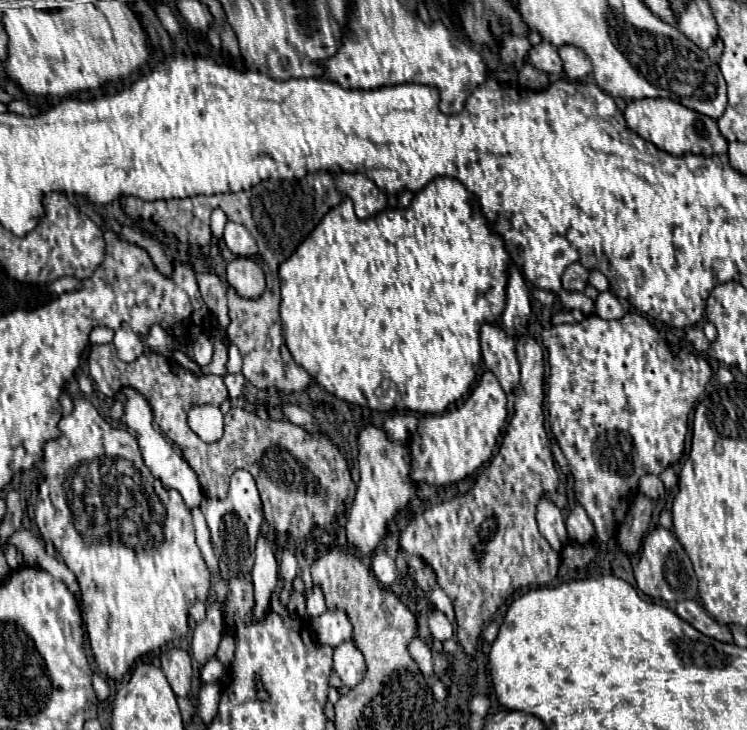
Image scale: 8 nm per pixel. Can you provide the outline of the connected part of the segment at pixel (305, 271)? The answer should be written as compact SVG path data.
M437 177L429 185L425 185L407 209L387 209L371 219L357 219L353 211L353 203L343 199L337 207L333 207L317 229L297 247L297 251L279 267L281 277L281 319L283 319L283 335L285 343L295 359L321 387L329 393L337 395L337 399L369 407L375 411L391 411L391 409L409 409L417 413L443 413L449 403L461 399L461 395L469 389L475 379L475 369L481 361L479 349L479 331L485 323L497 323L505 309L505 289L509 281L509 263L511 257L507 253L505 241L491 229L491 223L485 219L481 211L479 199L465 189L465 185L451 177Z

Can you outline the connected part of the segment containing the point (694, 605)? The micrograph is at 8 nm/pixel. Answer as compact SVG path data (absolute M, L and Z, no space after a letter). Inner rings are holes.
M687 599L687 601L677 603L675 613L677 613L683 621L687 621L689 625L693 625L697 631L701 631L703 635L713 637L713 639L717 639L717 641L731 643L731 631L729 631L729 627L719 625L715 619L711 619L711 617L707 615L707 611L705 611L697 601Z

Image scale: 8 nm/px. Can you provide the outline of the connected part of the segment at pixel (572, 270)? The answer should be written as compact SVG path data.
M571 263L561 277L563 289L565 291L583 291L587 287L587 277L589 277L589 271L585 267L581 267L581 263Z

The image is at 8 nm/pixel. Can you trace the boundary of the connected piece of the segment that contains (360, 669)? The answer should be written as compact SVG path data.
M343 641L341 645L335 647L333 669L335 669L337 675L341 677L343 685L355 687L355 685L361 683L361 679L365 677L367 665L365 665L363 653L355 647L353 641Z

